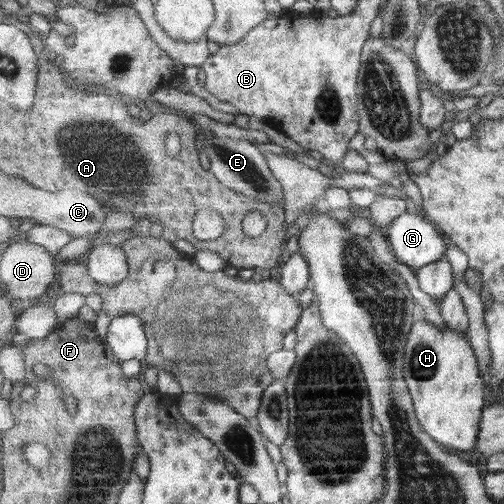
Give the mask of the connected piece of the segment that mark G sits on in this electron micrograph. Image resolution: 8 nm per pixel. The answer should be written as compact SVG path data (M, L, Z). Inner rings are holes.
M401 214L397 217L386 229L383 229L383 233L387 238L388 244L392 247L394 256L397 261L406 264L413 271L427 266L428 264L436 263L445 257L445 250L447 250L447 244L443 240L443 234L439 236L437 231L431 222L427 222L427 218L421 215Z

